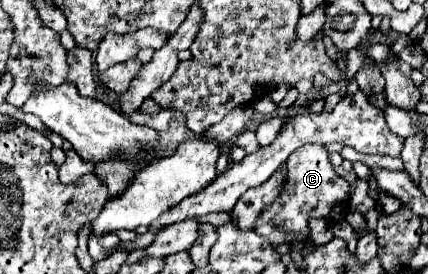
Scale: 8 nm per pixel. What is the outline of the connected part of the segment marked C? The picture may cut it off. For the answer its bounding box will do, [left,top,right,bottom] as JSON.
[254,145,348,247]

